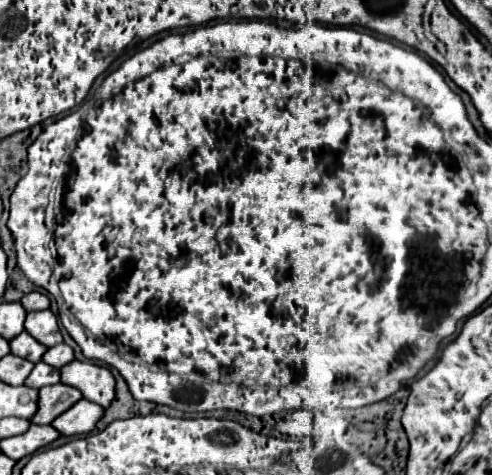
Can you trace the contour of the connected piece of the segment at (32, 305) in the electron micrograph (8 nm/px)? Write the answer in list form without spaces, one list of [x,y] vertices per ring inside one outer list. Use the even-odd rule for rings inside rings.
[[[30,292],[30,294],[26,294],[26,296],[20,300],[20,304],[22,304],[28,312],[50,308],[50,300],[48,300],[48,296],[42,294],[42,292]]]

